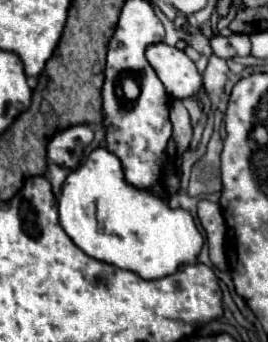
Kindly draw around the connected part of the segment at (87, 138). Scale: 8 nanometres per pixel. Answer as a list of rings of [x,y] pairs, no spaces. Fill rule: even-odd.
[[[87,124],[59,132],[47,146],[49,160],[65,168],[75,168],[83,158],[83,150],[91,144],[91,140],[93,140],[93,130]]]

